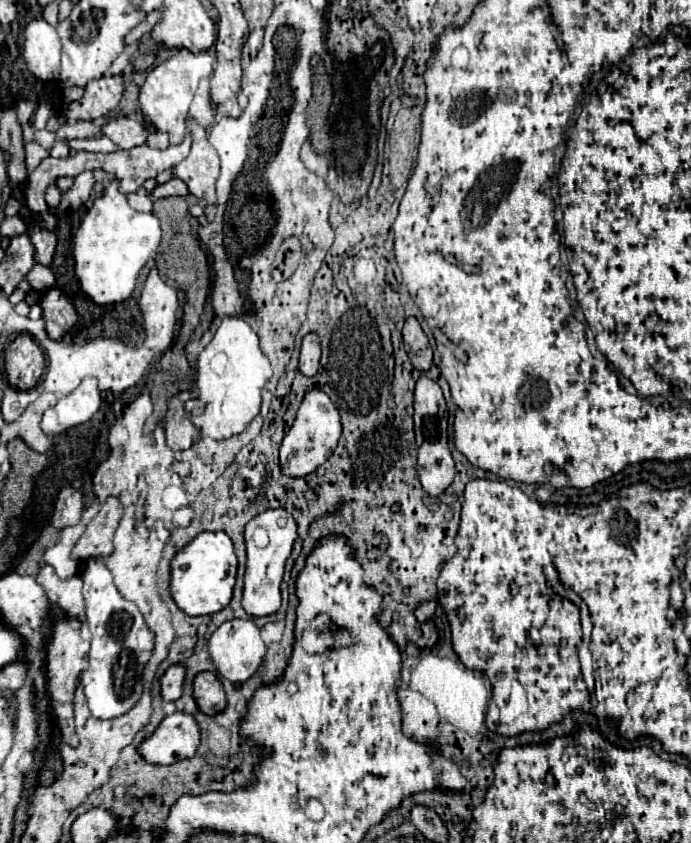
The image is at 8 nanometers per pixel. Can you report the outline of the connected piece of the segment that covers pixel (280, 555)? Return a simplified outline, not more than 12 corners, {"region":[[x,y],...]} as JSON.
{"region":[[284,508],[245,526],[242,608],[270,616],[298,524]]}

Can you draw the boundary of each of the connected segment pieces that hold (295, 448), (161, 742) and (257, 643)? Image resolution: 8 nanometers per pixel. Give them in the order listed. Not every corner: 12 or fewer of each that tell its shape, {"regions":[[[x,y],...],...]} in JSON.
{"regions":[[[308,392],[280,446],[282,472],[308,476],[336,450],[338,408]],[[174,712],[140,744],[152,764],[192,758],[200,726],[192,714]],[[228,620],[208,640],[216,670],[246,682],[266,644],[252,620]]]}

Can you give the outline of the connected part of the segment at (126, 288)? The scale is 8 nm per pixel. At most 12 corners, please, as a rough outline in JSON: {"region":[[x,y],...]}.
{"region":[[108,182],[74,236],[96,304],[130,298],[162,236]]}

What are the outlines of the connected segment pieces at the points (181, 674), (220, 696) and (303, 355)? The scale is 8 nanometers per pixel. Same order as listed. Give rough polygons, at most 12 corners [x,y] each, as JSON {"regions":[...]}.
{"regions":[[[174,664],[160,680],[166,702],[182,696],[186,668]],[[214,672],[194,678],[200,710],[216,716],[226,708],[226,692]],[[306,334],[300,372],[312,378],[320,366],[320,340]]]}

